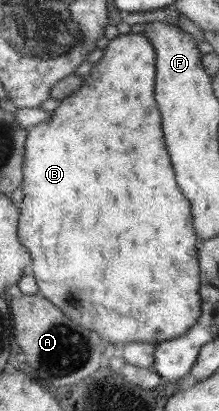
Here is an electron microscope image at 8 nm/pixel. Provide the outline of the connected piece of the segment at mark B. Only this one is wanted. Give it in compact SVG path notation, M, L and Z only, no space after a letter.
M142 33L120 34L108 40L102 50L102 57L92 66L88 74L81 76L80 85L60 104L50 111L49 116L34 127L27 129L23 143L22 168L22 203L18 215L18 241L26 247L32 261L32 271L40 296L47 299L60 313L70 318L83 328L96 332L109 344L118 342L127 344L141 341L157 344L182 335L200 317L199 265L196 245L198 239L192 229L190 205L180 189L174 183L174 173L164 149L161 129L161 115L154 103L155 53L150 42Z

